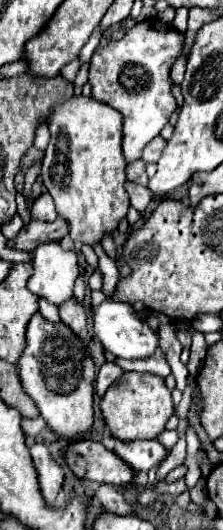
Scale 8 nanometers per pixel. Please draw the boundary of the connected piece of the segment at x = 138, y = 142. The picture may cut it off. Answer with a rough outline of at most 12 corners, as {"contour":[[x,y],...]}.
{"contour":[[138,22],[90,60],[96,100],[124,116],[142,156],[176,110],[170,66],[184,38]]}

